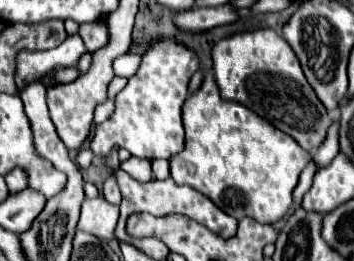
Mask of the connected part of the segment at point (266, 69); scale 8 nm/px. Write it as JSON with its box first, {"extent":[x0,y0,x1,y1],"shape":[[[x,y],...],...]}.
{"extent":[211,29,331,153],"shape":[[[257,29],[231,35],[213,45],[211,57],[223,99],[249,107],[273,127],[291,135],[305,151],[313,153],[319,149],[331,127],[331,117],[303,77],[303,69],[291,45],[287,45],[279,33],[273,29]]]}

